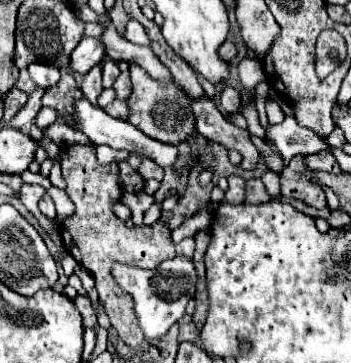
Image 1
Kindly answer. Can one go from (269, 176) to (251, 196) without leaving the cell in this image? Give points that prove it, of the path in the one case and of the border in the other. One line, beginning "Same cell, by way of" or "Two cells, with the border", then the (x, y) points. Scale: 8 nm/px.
Two cells, with the border (261, 179), (261, 181), (264, 183), (264, 186), (266, 187), (266, 190), (268, 191), (268, 194), (271, 196), (272, 199)

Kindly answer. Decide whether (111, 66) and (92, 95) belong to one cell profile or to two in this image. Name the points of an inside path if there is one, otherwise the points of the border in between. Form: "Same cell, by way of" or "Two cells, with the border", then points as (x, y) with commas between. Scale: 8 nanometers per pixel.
Two cells, with the border (101, 65), (101, 78), (103, 78), (102, 83), (105, 88)

